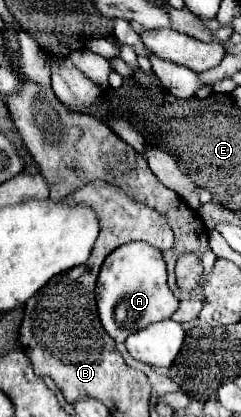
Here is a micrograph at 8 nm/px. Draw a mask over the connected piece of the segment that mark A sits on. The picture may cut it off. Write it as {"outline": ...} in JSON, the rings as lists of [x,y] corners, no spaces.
{"outline":[[[129,242],[115,248],[101,266],[95,292],[101,326],[115,342],[125,342],[129,334],[171,318],[179,304],[167,286],[167,270],[161,252],[145,242]]]}

